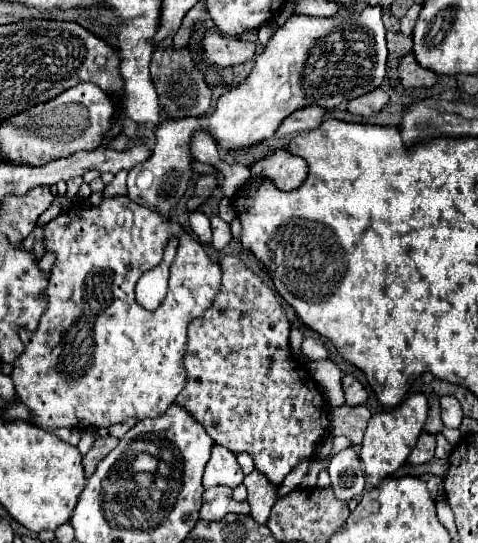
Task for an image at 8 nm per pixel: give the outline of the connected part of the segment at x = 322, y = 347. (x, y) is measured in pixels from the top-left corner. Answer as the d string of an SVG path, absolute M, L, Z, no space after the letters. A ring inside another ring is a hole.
M314 337L304 339L302 351L304 351L310 359L328 359L328 357L330 357L330 347L328 347L324 341L314 339Z

